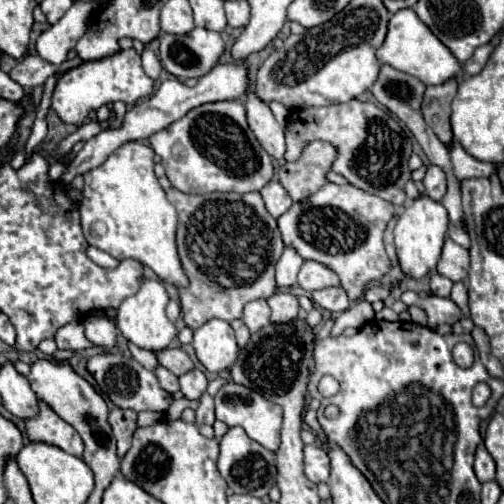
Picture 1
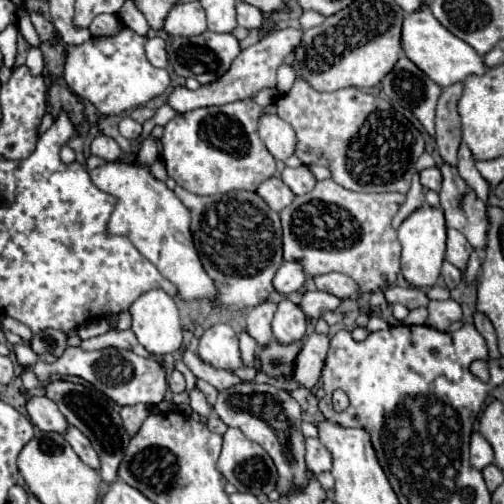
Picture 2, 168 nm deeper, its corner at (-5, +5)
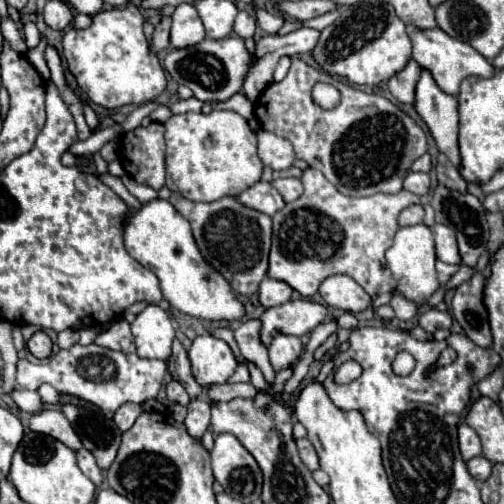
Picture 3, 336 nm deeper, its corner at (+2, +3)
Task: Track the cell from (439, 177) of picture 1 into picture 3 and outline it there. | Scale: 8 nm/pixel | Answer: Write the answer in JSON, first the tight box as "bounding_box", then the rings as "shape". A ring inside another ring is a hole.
{"bounding_box":[404,173,430,195],"shape":[[[408,173],[404,179],[404,189],[416,193],[416,195],[426,195],[430,189],[430,177],[428,173]]]}

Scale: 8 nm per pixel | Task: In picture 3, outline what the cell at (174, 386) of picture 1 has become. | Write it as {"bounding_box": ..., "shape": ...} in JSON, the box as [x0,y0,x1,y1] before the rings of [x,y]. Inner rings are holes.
{"bounding_box":[166,381,190,405],"shape":[[[170,381],[170,383],[166,385],[166,397],[168,397],[170,401],[182,403],[182,405],[188,405],[188,401],[190,401],[186,389],[184,389],[178,381]]]}

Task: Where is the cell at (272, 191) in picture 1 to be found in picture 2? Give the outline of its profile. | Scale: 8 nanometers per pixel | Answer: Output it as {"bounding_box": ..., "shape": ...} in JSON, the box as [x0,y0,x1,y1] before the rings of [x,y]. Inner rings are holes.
{"bounding_box":[257,177,293,211],"shape":[[[271,177],[267,181],[263,181],[257,187],[257,195],[273,209],[273,211],[281,211],[283,207],[287,207],[293,201],[293,191],[279,179],[279,177]]]}

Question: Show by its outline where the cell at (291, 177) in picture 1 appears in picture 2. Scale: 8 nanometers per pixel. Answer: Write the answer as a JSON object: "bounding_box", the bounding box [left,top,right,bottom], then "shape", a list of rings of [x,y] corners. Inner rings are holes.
{"bounding_box":[281,165,315,195],"shape":[[[301,165],[297,169],[291,169],[291,167],[285,167],[285,171],[281,173],[281,179],[283,183],[295,193],[295,195],[305,195],[313,189],[315,185],[315,177],[311,175],[309,167]]]}

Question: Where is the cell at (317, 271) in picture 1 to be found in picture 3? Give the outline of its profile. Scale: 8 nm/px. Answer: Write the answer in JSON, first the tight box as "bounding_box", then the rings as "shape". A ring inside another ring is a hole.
{"bounding_box":[318,275,370,313],"shape":[[[332,275],[324,279],[318,293],[330,307],[350,313],[360,313],[370,305],[370,295],[348,275]]]}

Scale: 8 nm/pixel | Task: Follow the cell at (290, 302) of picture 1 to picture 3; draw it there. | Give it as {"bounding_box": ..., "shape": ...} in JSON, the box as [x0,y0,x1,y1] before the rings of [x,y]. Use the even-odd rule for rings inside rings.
{"bounding_box":[268,335,302,371],"shape":[[[288,335],[274,337],[272,345],[268,347],[268,353],[274,371],[280,371],[298,361],[298,357],[302,355],[302,341],[298,337],[288,337]]]}

